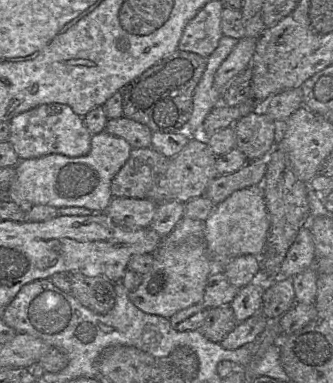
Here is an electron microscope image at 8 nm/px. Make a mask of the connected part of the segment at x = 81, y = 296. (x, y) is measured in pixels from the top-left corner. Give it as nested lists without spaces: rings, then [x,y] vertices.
[[[80,272],[69,273],[71,294],[96,314],[107,314],[115,304],[114,283],[102,276],[90,277]]]

